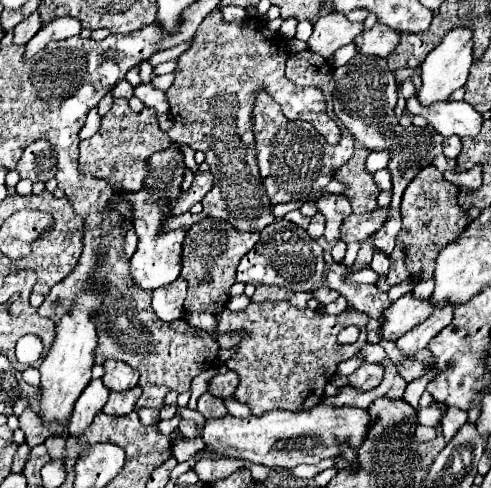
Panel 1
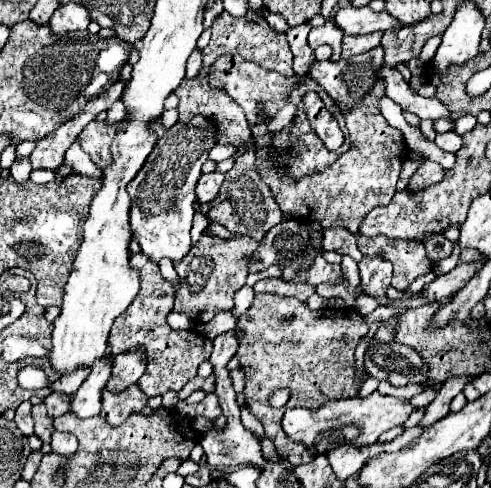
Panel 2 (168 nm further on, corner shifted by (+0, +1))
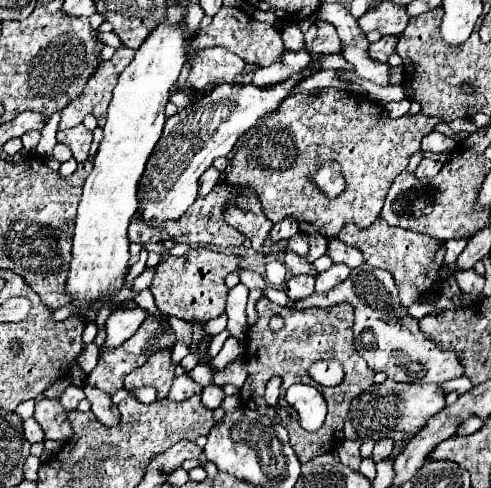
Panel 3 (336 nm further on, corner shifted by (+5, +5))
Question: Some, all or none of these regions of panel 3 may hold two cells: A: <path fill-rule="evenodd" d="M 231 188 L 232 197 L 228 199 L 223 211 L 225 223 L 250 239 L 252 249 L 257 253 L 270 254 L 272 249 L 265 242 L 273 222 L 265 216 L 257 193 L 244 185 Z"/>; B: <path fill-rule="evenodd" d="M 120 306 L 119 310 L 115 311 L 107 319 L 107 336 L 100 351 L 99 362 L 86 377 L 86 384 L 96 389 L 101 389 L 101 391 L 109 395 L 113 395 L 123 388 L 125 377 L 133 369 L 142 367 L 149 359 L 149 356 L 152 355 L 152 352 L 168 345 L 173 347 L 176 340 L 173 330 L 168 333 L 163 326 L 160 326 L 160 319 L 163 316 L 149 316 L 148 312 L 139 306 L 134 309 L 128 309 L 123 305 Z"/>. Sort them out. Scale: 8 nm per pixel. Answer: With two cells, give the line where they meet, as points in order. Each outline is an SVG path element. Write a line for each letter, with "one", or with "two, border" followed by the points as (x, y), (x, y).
A: one
B: two, border (148, 315), (140, 323), (136, 331), (120, 345), (113, 349), (101, 349)

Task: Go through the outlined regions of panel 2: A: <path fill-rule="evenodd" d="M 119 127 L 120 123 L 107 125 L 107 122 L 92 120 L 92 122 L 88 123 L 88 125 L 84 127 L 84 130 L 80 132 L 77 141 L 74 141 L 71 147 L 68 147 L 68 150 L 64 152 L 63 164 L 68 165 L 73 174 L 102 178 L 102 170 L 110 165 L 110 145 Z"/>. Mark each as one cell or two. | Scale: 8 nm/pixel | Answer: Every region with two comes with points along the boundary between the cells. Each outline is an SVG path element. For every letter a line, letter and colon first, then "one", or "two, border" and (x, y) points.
A: two, border (77, 140), (79, 146), (89, 158), (102, 169)

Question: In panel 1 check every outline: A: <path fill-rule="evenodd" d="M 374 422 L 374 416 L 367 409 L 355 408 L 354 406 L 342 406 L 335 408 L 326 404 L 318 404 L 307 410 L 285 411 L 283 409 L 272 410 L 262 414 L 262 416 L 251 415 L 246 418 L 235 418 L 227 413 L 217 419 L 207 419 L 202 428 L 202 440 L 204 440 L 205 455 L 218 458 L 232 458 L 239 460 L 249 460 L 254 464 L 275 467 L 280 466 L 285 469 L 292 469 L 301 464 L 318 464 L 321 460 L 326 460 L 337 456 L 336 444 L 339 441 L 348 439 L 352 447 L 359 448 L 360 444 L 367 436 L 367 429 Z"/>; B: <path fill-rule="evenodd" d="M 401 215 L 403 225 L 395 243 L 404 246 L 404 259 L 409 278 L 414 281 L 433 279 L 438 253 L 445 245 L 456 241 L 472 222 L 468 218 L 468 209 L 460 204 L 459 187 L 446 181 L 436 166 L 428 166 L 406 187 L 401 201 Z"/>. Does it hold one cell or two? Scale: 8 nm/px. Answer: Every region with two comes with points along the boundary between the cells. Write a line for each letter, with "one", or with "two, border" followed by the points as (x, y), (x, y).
A: one
B: one

